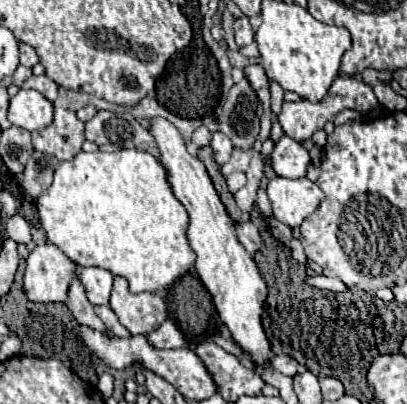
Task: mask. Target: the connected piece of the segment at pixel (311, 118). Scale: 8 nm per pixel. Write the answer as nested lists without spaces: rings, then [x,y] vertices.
[[[339,75],[333,81],[329,93],[321,101],[317,101],[317,103],[311,103],[311,101],[305,101],[305,99],[301,99],[297,103],[285,101],[283,107],[281,107],[281,113],[279,113],[277,121],[279,121],[279,125],[281,125],[281,129],[283,129],[283,133],[287,137],[295,139],[297,143],[303,143],[303,141],[311,139],[311,135],[315,131],[323,129],[323,125],[327,121],[331,121],[339,111],[343,111],[343,109],[355,109],[355,111],[361,111],[361,113],[377,113],[377,111],[381,111],[377,105],[379,105],[379,101],[377,101],[377,97],[375,97],[375,93],[373,93],[373,89],[369,85],[365,85],[357,77]]]

